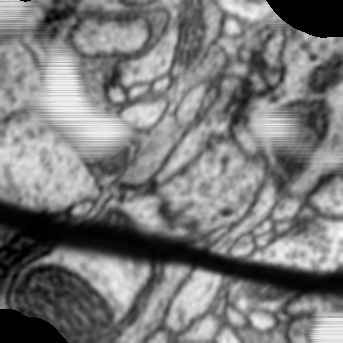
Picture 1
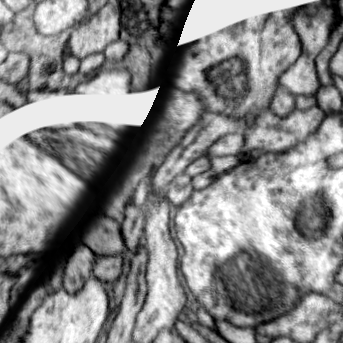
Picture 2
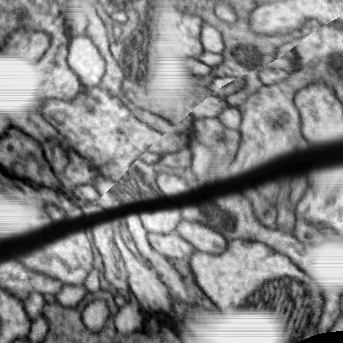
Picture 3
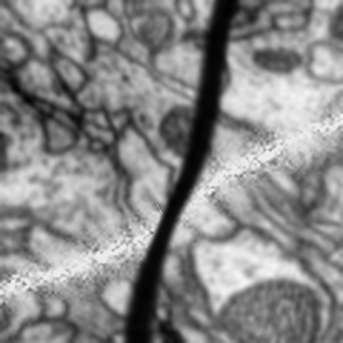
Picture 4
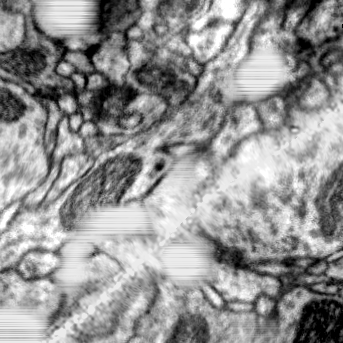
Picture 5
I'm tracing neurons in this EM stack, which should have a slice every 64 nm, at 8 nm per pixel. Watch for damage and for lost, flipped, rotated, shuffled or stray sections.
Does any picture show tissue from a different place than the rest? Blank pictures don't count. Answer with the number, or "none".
none

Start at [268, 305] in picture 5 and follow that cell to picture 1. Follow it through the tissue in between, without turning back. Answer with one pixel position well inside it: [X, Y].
[301, 329]

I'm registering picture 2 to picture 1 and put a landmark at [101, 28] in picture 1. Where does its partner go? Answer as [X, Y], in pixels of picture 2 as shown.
[51, 6]

